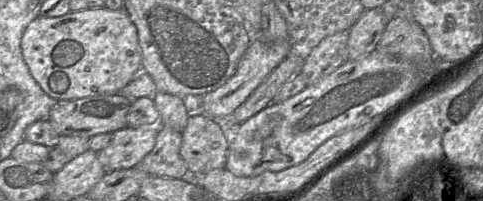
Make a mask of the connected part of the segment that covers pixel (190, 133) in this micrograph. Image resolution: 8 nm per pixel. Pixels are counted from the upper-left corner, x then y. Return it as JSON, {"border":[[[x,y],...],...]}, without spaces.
{"border":[[[207,115],[188,118],[182,132],[180,155],[190,174],[203,174],[226,167],[229,143],[215,119]]]}

